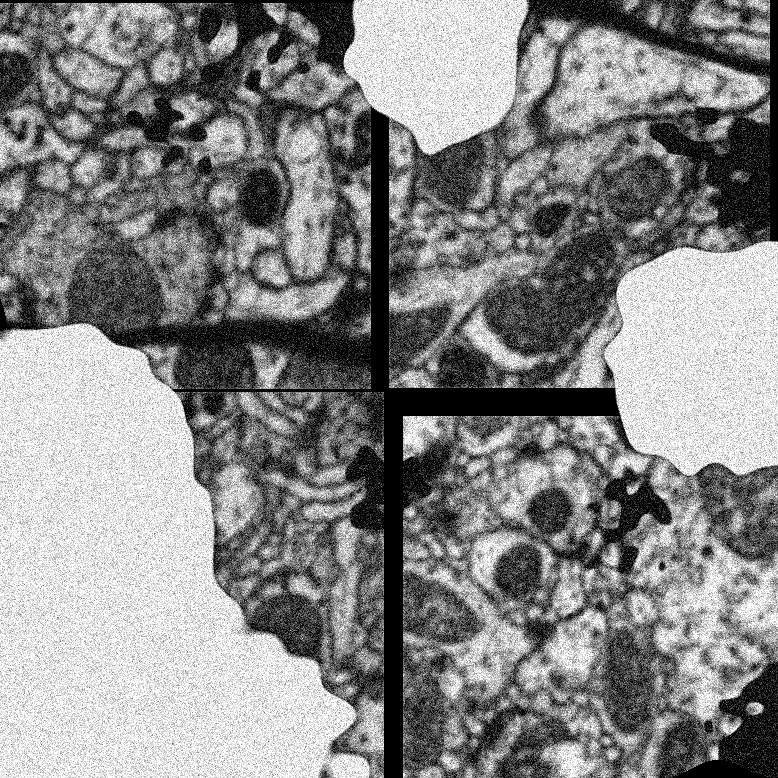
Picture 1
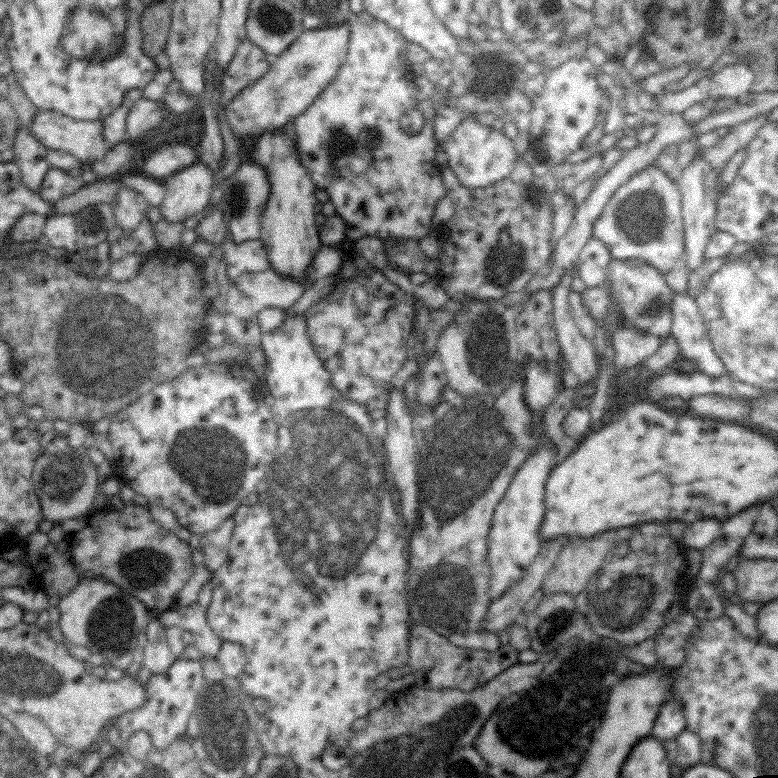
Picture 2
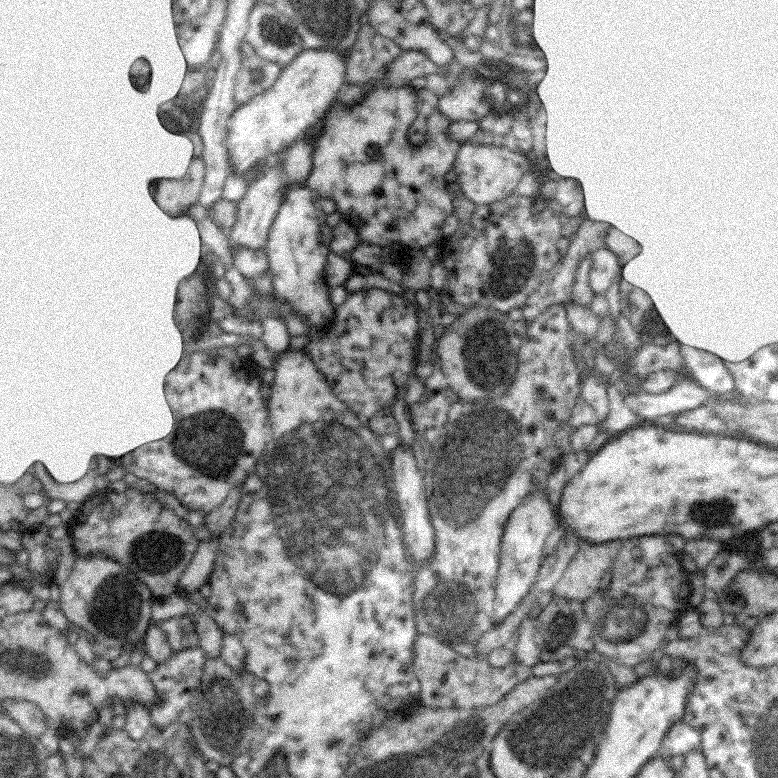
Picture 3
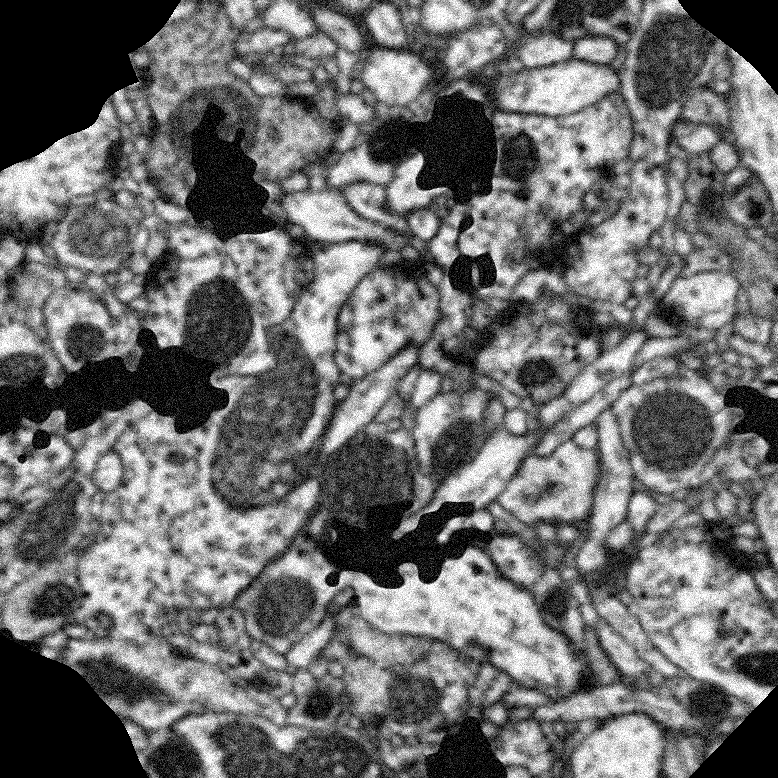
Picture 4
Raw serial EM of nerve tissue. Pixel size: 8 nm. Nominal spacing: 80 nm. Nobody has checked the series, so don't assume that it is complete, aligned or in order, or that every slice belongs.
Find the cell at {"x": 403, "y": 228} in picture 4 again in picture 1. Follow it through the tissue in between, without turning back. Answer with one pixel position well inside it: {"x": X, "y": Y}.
{"x": 272, "y": 269}

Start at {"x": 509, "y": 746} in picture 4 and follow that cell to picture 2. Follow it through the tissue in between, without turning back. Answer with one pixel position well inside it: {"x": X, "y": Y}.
{"x": 762, "y": 543}

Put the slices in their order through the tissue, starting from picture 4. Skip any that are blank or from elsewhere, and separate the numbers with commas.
4, 1, 2, 3

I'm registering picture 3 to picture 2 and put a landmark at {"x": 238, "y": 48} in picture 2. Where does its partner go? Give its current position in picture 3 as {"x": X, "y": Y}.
{"x": 241, "y": 62}

